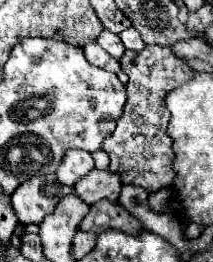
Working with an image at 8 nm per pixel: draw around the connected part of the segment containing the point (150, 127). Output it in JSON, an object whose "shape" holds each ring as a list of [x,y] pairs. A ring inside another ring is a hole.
{"shape":[[[146,46],[142,52],[126,50],[120,66],[130,80],[126,82],[128,100],[124,106],[124,114],[118,120],[114,134],[102,144],[102,150],[110,156],[110,172],[118,174],[122,178],[122,184],[138,184],[146,192],[168,188],[174,180],[174,152],[172,140],[166,134],[170,112],[164,104],[164,98],[168,92],[188,82],[188,64],[182,58],[174,56],[172,48]]]}

